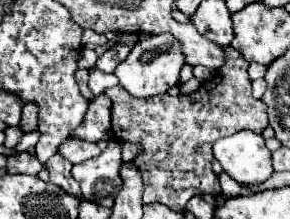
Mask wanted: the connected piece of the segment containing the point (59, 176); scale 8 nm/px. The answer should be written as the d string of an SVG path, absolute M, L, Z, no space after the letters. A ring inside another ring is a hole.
M54 154L54 158L50 158L50 162L44 164L44 168L48 168L48 172L50 172L50 182L54 182L56 186L60 186L68 194L72 194L76 200L82 200L80 186L78 186L78 182L70 174L72 162L62 158L60 154Z

